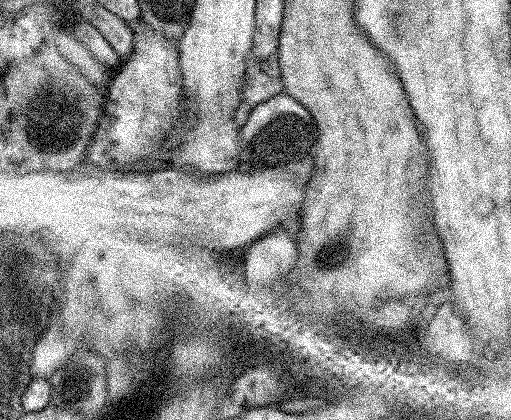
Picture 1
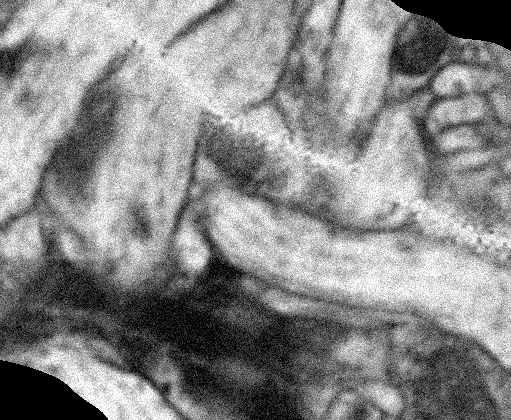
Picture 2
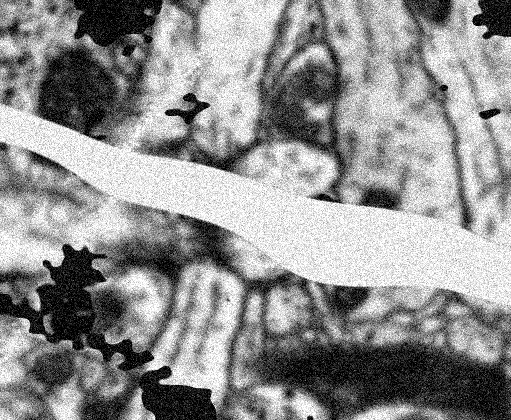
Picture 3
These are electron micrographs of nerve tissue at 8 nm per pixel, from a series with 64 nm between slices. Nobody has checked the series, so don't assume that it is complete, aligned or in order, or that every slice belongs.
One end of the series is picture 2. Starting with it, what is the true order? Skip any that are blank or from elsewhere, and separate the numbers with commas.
2, 1, 3

